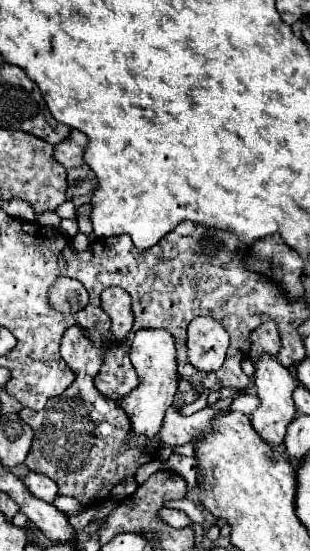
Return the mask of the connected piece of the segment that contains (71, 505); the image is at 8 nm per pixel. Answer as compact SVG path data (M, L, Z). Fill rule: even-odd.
M58 495L58 497L56 497L54 507L56 507L56 509L60 509L60 511L64 511L66 515L76 515L76 513L80 513L80 511L84 511L84 509L86 509L84 505L80 505L78 501L74 501L72 497L62 497L62 495Z

